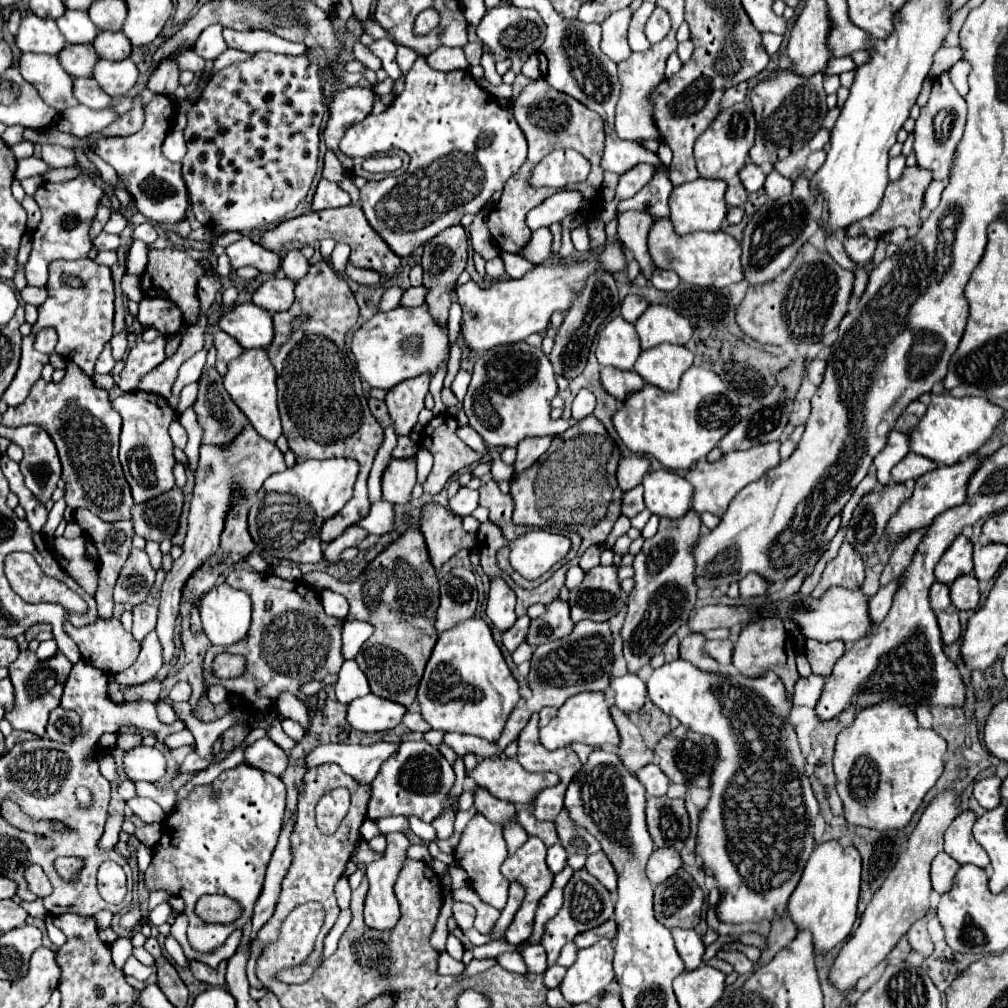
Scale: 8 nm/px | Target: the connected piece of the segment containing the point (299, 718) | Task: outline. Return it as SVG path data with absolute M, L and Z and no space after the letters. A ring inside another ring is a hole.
M284 693L278 697L278 701L274 703L274 709L282 715L282 717L288 717L288 719L294 719L296 723L300 723L304 727L304 731L308 729L310 725L310 715L308 715L308 707L304 703L300 703L294 695L290 693Z

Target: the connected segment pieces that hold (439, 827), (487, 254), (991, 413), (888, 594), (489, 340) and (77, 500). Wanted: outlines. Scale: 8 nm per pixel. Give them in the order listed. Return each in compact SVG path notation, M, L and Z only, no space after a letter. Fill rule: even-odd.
M448 809L446 813L442 813L442 817L436 817L432 821L432 827L436 829L436 839L448 839L454 831L454 809Z
M482 209L476 219L472 221L472 225L468 227L470 231L470 241L472 241L472 249L478 251L486 261L498 257L498 245L494 241L494 237L490 237L490 231L486 227L486 215L488 211Z
M930 393L930 405L926 415L920 419L916 429L910 433L910 451L924 455L932 461L940 461L944 465L954 465L962 457L974 453L990 435L994 433L996 425L1000 423L1004 409L990 403L986 397L954 397L950 393Z
M896 579L894 583L890 583L890 585L886 585L884 589L880 589L874 597L870 597L870 601L868 601L868 615L870 615L872 625L882 623L882 619L886 617L890 605L892 605L894 591L898 589L898 583L900 583L900 579Z
M608 239L604 251L590 259L578 259L560 265L536 265L520 279L496 281L496 287L480 289L474 281L456 289L458 303L464 309L462 317L462 333L464 341L472 351L488 351L496 345L518 343L524 341L532 333L540 333L548 327L554 311L566 313L574 301L574 297L586 287L586 279L600 271L616 273L628 267L626 247L620 239Z
M68 361L66 377L60 383L46 383L40 379L34 383L28 399L22 405L8 407L8 411L2 415L2 425L6 427L30 423L46 427L58 447L68 507L88 507L102 521L130 519L134 499L118 461L122 417L110 407L110 399L104 389L94 387L92 379L82 373L82 369Z

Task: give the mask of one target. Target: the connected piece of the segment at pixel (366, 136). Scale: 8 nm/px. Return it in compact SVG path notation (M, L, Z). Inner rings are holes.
M424 57L416 59L406 75L406 89L394 97L388 109L354 123L340 141L340 151L348 157L367 158L389 149L406 151L410 155L410 167L400 177L368 181L360 189L360 201L368 223L400 257L410 255L440 231L458 225L466 213L478 213L492 193L502 191L504 183L526 161L526 139L512 117L512 109L500 107L498 99L488 95L464 69L448 73L434 71L426 65Z

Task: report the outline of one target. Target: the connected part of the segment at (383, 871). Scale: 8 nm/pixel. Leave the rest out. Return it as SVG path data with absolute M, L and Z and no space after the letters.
M388 833L388 847L386 847L386 855L380 861L374 861L372 865L366 865L366 875L368 875L368 895L364 901L364 921L368 927L378 929L378 931L390 931L394 929L394 925L398 923L400 916L400 907L394 893L394 881L402 869L404 857L406 857L406 847L410 845L410 841L406 839L404 833Z

